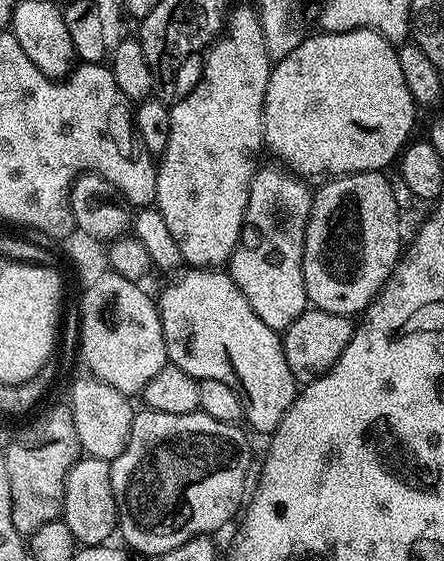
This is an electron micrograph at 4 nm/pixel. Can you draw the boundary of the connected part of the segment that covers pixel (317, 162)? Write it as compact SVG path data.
M347 30L341 34L316 32L313 38L305 37L284 58L279 59L272 67L272 75L266 84L264 93L264 141L267 149L273 150L281 158L283 165L304 180L312 178L333 179L345 174L361 174L371 170L383 171L399 159L403 149L413 137L412 125L416 122L418 107L410 96L410 88L406 88L406 80L402 76L402 64L398 64L398 50L388 39L373 30Z

